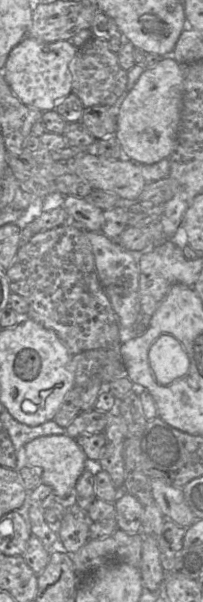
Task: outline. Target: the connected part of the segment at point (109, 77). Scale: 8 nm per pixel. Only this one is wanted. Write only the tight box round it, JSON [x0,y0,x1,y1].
[70,37,120,108]

